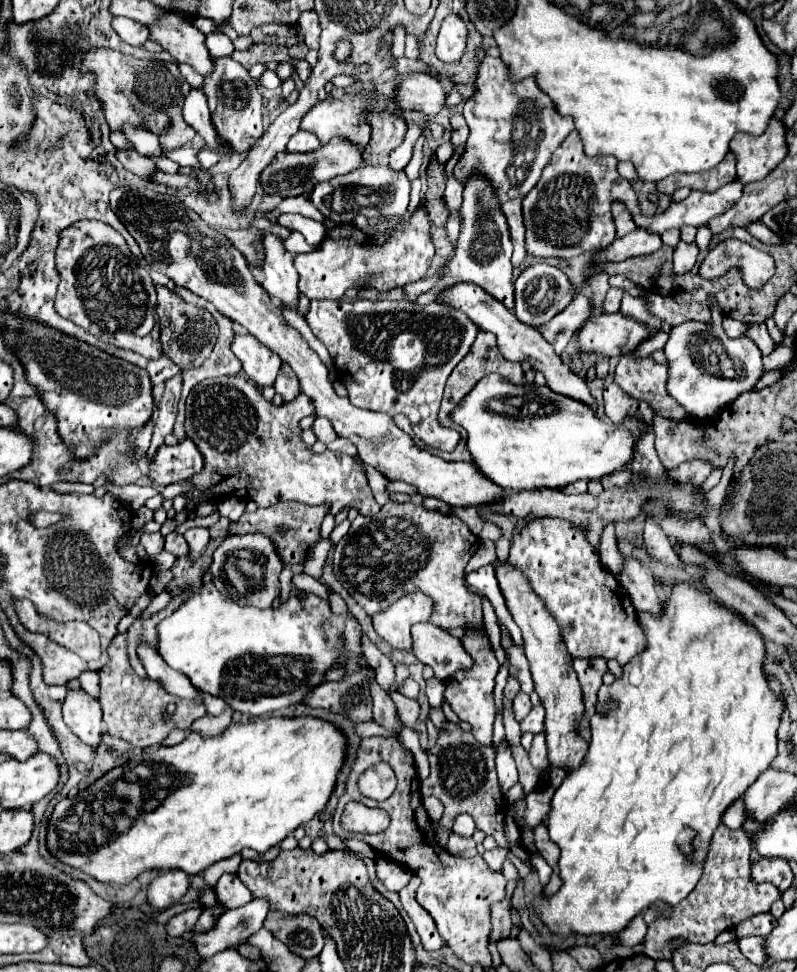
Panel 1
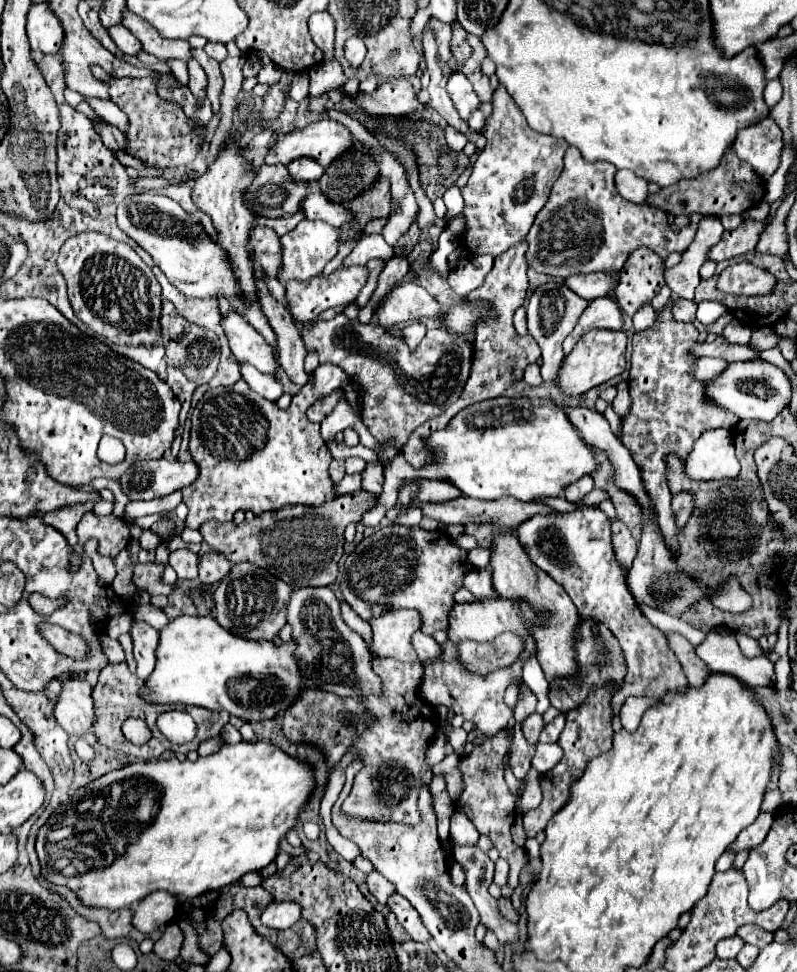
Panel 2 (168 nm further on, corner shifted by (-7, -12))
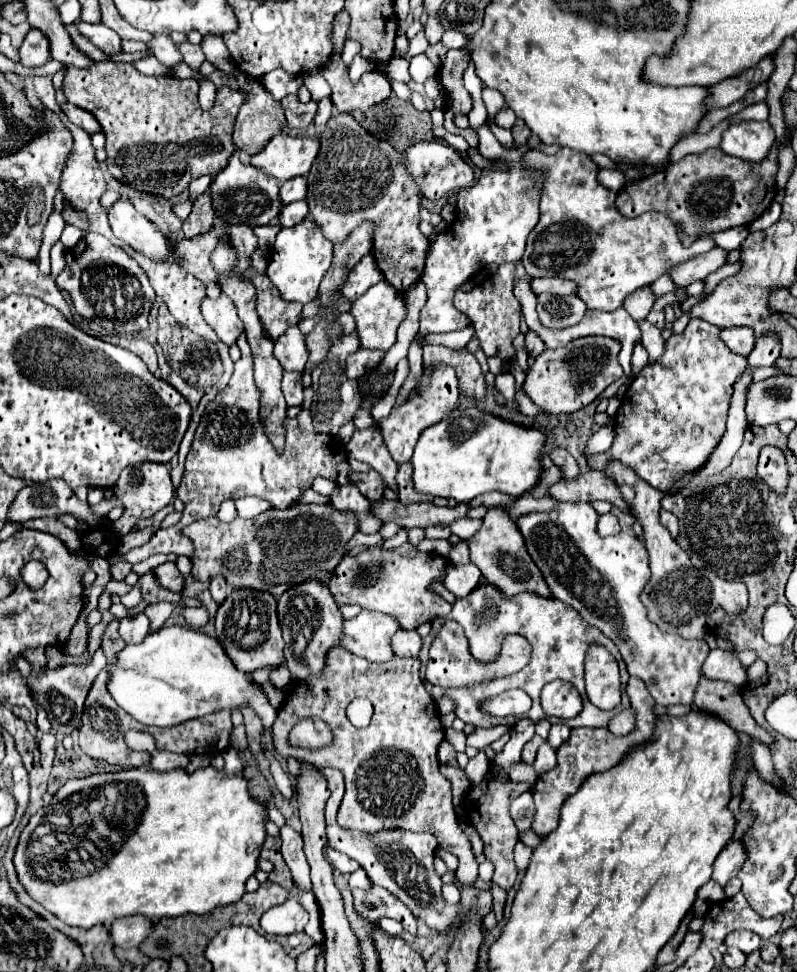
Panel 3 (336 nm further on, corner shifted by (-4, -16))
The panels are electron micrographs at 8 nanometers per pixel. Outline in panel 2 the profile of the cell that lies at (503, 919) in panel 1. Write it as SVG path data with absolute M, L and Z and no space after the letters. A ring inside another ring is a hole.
M500 896L500 898L498 898L498 906L500 906L500 912L502 912L510 922L516 922L516 920L518 920L518 914L516 914L516 910L514 910L510 898Z

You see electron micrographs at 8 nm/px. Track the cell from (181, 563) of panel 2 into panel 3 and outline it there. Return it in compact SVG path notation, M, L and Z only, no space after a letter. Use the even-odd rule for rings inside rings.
M165 562L161 566L157 566L155 570L155 576L157 576L157 582L171 590L171 592L183 592L183 586L185 586L185 576L177 570L177 564L175 562Z

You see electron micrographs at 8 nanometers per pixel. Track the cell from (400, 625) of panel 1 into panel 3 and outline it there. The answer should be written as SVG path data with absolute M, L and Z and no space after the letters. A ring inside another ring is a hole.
M361 610L361 614L353 620L345 620L345 636L341 646L359 658L371 662L387 662L395 656L391 648L391 636L397 630L401 628L393 616Z

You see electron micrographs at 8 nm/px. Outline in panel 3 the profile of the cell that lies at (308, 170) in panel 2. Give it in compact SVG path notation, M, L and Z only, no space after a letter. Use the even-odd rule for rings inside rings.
M299 176L295 180L283 182L279 196L281 196L283 204L291 204L295 200L305 200L305 192L307 192L307 180L303 176Z

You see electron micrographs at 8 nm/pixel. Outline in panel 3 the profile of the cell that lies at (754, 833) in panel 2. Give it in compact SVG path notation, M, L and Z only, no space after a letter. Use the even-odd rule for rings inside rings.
M737 838L729 842L721 854L715 860L715 870L713 870L713 880L717 880L721 886L727 884L733 876L737 876L739 868L743 866L743 860L747 860L747 852L743 852L743 840Z

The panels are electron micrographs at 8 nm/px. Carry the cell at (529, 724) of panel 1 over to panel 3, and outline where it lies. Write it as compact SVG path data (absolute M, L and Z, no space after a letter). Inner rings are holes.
M555 724L555 726L551 726L551 732L549 732L549 736L547 736L547 742L549 742L553 748L559 748L559 746L567 740L569 734L571 734L571 728L569 728L569 726Z

